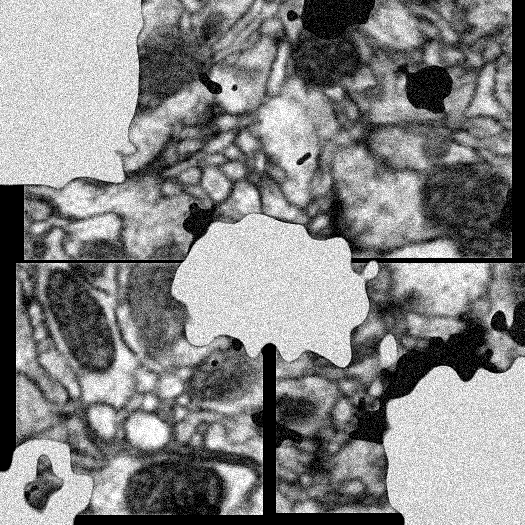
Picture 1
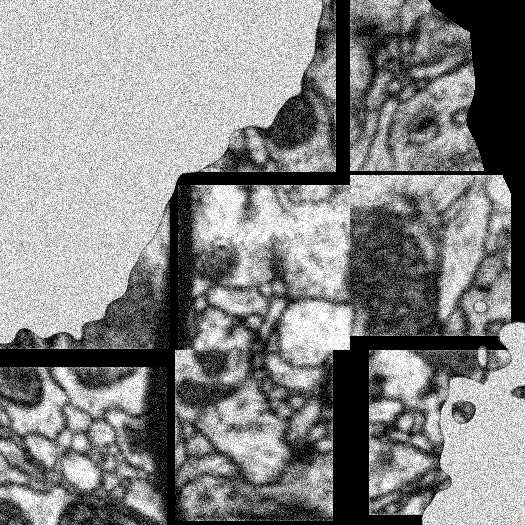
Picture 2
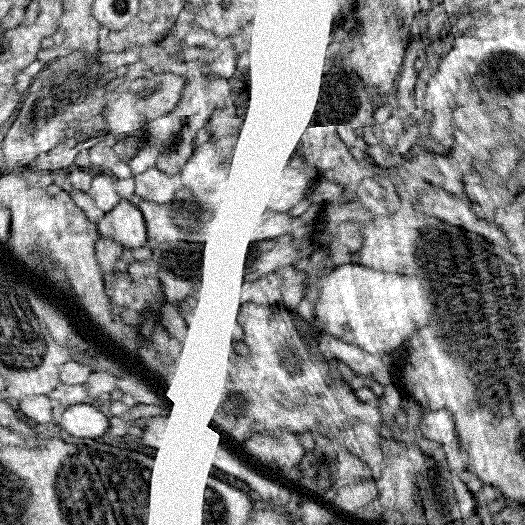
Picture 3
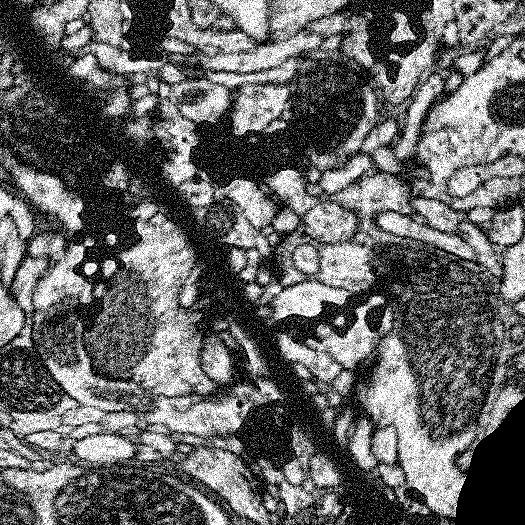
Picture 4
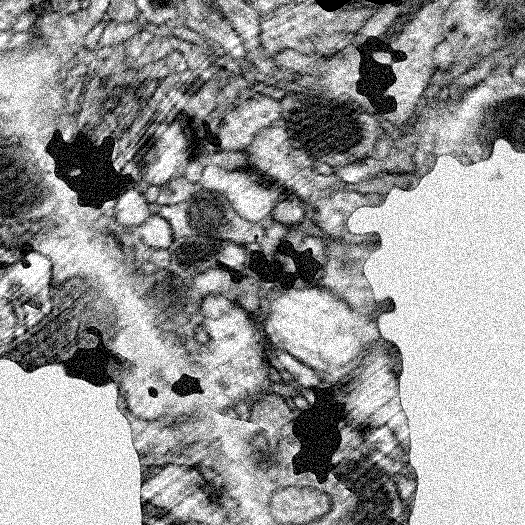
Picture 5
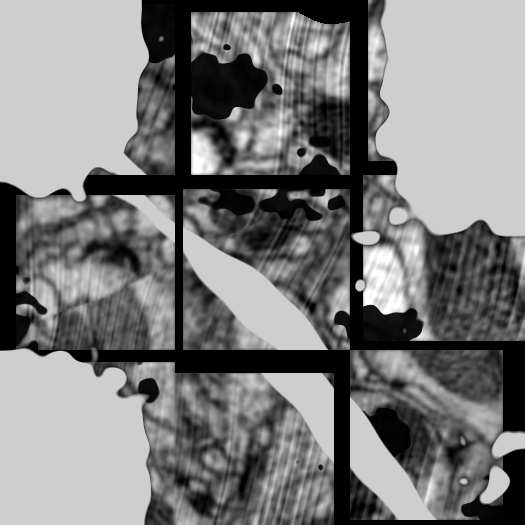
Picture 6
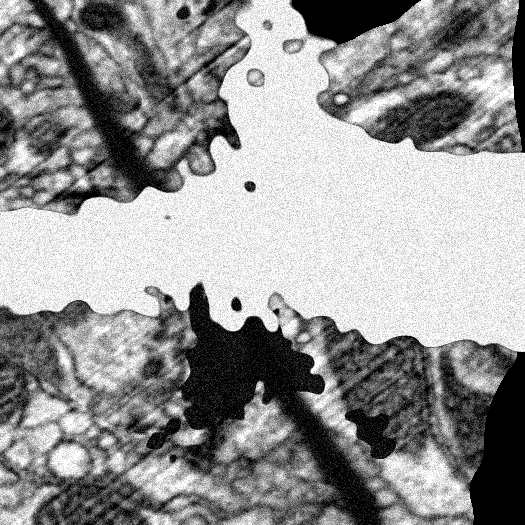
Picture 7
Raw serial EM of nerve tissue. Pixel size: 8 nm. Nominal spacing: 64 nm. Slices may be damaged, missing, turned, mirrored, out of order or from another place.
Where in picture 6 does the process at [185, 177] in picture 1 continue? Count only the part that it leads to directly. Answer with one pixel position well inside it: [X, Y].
[121, 220]

